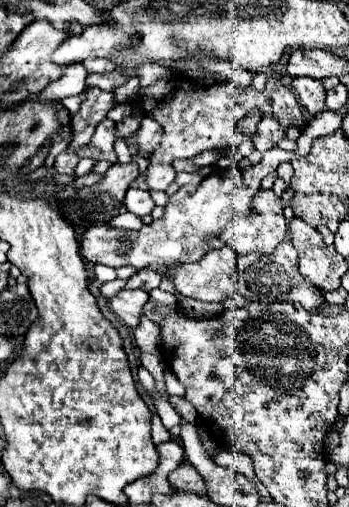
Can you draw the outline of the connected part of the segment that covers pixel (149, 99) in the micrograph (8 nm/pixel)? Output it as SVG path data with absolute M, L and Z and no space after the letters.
M169 70L165 78L157 80L147 88L139 88L137 104L141 106L143 114L157 120L163 128L163 140L149 156L147 168L147 186L149 190L165 190L175 180L173 160L175 158L193 158L205 150L227 149L235 152L245 134L239 130L239 122L251 116L255 110L261 110L263 116L273 114L281 126L289 128L305 128L307 118L297 96L291 92L289 86L281 84L279 80L271 78L265 90L255 92L251 86L237 88L231 82L217 82L217 84L201 84L195 80L187 80L185 76L173 76L177 72Z

